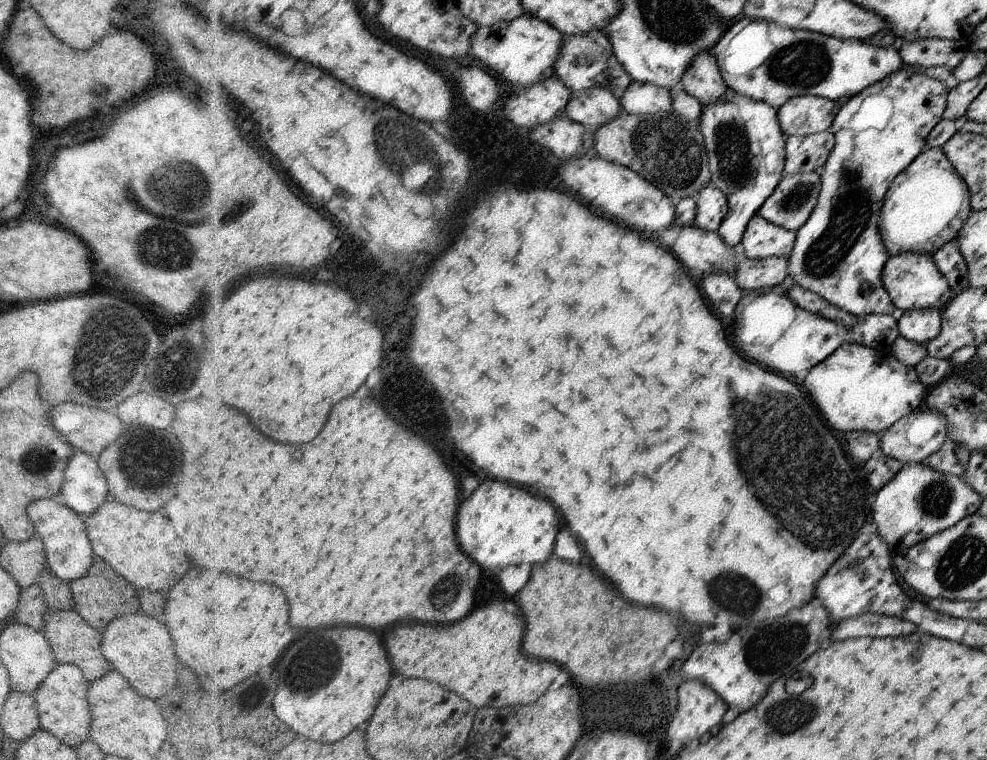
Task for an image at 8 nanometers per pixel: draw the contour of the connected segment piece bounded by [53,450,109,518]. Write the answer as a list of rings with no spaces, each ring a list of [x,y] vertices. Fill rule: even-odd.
[[[76,450],[66,468],[64,484],[53,499],[85,518],[104,504],[108,493],[108,482],[97,461]]]

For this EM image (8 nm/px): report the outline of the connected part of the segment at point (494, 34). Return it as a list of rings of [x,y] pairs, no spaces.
[[[524,13],[514,20],[492,24],[490,28],[478,26],[478,33],[474,34],[470,42],[470,50],[474,50],[474,58],[478,58],[492,72],[506,78],[510,84],[532,86],[555,74],[555,61],[560,56],[558,50],[562,50],[563,45],[565,37],[557,27]]]

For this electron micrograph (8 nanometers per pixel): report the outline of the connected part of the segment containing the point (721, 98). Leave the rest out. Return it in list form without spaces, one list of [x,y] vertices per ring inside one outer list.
[[[711,50],[700,52],[692,60],[690,68],[684,72],[680,80],[680,87],[704,106],[714,102],[726,102],[726,94],[730,90]]]

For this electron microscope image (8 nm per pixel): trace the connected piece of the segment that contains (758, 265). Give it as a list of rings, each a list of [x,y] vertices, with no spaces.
[[[768,257],[762,260],[746,258],[744,261],[736,261],[737,285],[740,290],[762,291],[788,284],[789,259],[787,257]]]

